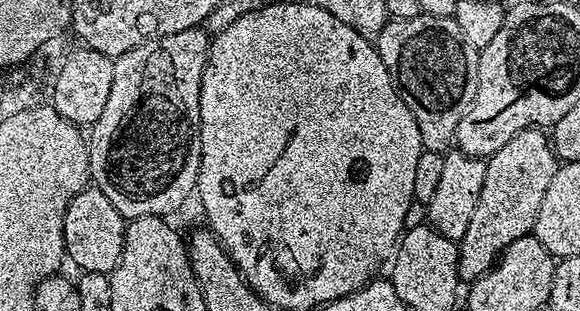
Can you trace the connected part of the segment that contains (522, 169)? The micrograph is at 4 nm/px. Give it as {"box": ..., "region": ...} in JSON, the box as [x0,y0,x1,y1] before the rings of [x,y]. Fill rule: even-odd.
{"box":[459,128,558,280],"region":[[[533,128],[515,134],[487,163],[486,184],[474,212],[472,228],[459,243],[460,276],[464,280],[481,278],[519,238],[535,231],[548,189],[556,176],[558,155],[553,139],[543,129]]]}

